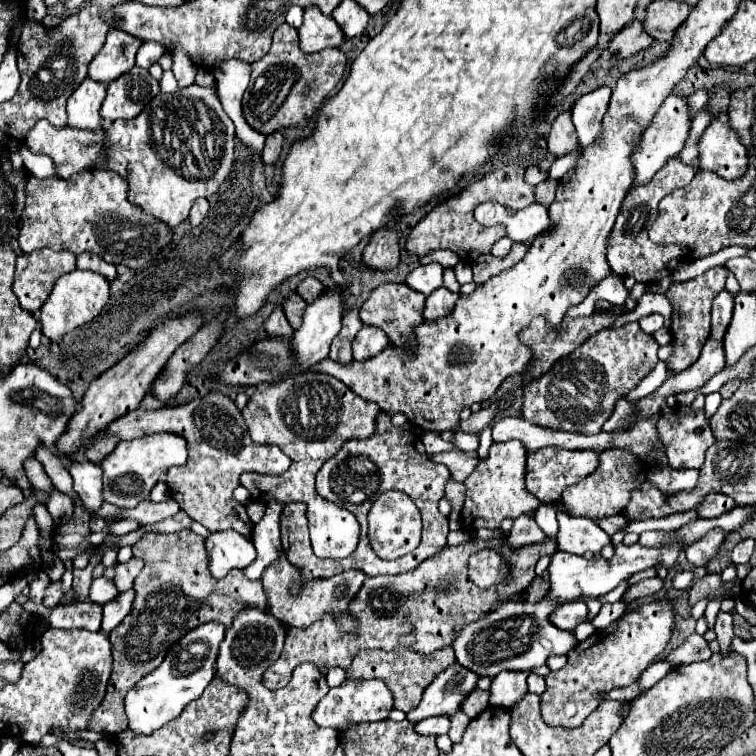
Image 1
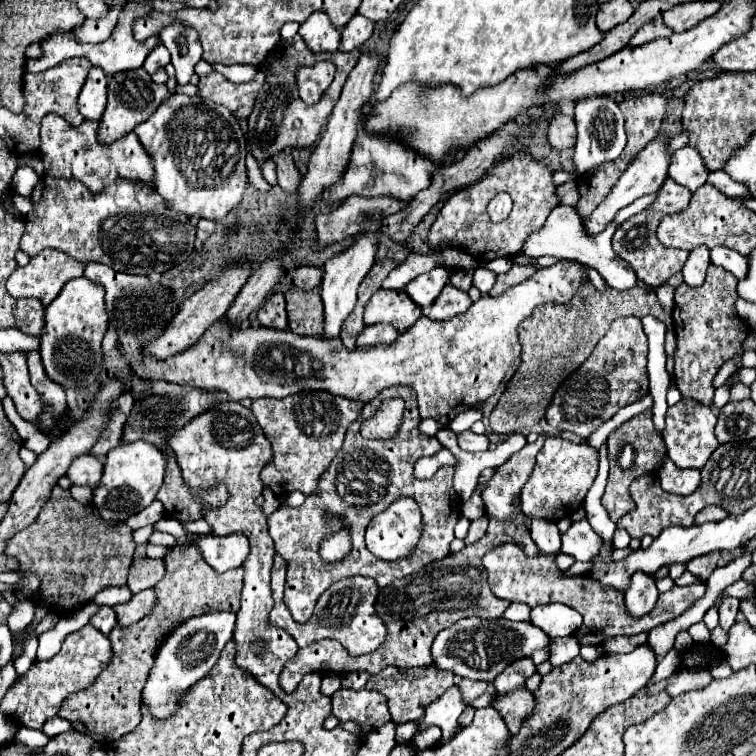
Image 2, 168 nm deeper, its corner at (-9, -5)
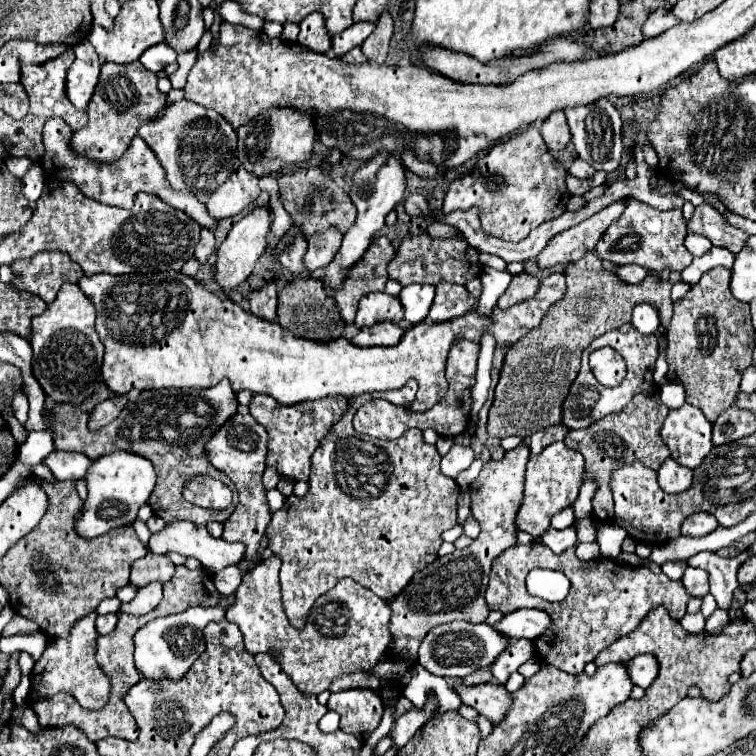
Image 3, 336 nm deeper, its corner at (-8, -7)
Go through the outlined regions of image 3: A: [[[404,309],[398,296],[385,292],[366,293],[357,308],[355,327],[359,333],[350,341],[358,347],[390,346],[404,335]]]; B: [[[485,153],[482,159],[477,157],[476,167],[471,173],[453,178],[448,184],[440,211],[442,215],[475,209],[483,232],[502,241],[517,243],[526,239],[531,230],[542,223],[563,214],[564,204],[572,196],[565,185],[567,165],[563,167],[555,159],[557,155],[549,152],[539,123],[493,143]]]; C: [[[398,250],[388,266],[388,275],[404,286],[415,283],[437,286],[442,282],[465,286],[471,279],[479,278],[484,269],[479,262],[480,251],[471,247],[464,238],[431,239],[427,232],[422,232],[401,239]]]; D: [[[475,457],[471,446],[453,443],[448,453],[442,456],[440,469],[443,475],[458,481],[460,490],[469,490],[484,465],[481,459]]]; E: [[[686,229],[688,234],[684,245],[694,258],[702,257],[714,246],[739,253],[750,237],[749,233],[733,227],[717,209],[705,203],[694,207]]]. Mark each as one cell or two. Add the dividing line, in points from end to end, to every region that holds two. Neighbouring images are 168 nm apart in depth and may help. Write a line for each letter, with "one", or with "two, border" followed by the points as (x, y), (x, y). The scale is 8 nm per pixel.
A: two, border (402, 325), (383, 320), (369, 326), (363, 326), (359, 330)
B: one
C: one
D: two, border (475, 459), (466, 468), (456, 478)
E: two, border (688, 234), (701, 234), (713, 246)

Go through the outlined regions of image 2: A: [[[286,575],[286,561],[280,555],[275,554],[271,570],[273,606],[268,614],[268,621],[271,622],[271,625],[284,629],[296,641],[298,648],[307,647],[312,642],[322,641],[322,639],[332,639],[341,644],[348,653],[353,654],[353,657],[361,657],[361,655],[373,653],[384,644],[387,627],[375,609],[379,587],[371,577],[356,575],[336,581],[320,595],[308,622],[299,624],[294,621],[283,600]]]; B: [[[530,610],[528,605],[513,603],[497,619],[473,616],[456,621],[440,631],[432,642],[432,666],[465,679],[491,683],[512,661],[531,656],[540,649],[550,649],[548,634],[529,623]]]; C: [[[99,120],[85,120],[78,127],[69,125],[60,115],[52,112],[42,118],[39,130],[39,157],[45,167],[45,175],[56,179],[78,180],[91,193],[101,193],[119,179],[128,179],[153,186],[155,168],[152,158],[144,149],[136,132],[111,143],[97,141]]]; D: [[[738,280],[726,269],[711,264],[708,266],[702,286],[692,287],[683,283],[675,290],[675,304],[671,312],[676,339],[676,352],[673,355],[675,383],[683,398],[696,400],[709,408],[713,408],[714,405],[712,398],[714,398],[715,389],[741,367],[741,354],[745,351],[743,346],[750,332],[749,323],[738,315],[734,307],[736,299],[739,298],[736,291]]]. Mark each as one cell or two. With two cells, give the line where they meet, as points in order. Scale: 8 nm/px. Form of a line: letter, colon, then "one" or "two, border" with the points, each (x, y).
A: one
B: two, border (501, 617), (503, 616), (515, 621), (528, 621)
C: one
D: two, border (740, 356), (737, 355), (729, 360), (717, 372), (713, 383), (715, 388)

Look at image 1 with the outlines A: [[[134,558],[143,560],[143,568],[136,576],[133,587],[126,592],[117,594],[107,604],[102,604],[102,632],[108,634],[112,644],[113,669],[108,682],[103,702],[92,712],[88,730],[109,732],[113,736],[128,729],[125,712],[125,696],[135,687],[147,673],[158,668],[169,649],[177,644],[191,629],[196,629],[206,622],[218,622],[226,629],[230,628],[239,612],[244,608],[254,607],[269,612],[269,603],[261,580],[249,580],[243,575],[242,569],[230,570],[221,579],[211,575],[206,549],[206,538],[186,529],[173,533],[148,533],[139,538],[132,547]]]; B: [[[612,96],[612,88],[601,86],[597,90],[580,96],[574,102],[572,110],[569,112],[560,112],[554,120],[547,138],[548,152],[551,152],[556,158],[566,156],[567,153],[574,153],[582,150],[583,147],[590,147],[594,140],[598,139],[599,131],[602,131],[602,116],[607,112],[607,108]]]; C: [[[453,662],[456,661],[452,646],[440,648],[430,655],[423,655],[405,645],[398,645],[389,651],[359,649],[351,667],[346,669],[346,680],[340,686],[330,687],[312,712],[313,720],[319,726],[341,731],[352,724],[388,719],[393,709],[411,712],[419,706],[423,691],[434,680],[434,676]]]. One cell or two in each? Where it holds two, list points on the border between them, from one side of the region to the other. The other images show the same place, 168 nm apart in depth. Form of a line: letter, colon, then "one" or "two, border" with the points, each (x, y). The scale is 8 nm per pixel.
A: two, border (132, 588), (134, 597), (130, 609), (108, 635)
B: two, border (571, 111), (571, 121), (575, 129), (579, 149)
C: two, border (346, 679), (375, 678), (381, 680), (391, 692), (394, 708)

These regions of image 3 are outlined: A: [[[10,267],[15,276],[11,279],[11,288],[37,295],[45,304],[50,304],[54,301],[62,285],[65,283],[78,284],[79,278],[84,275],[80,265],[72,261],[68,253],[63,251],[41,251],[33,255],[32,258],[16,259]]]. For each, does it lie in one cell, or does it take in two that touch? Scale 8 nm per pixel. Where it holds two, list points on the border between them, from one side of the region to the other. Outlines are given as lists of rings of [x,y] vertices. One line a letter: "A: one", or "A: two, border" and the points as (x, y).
A: one

